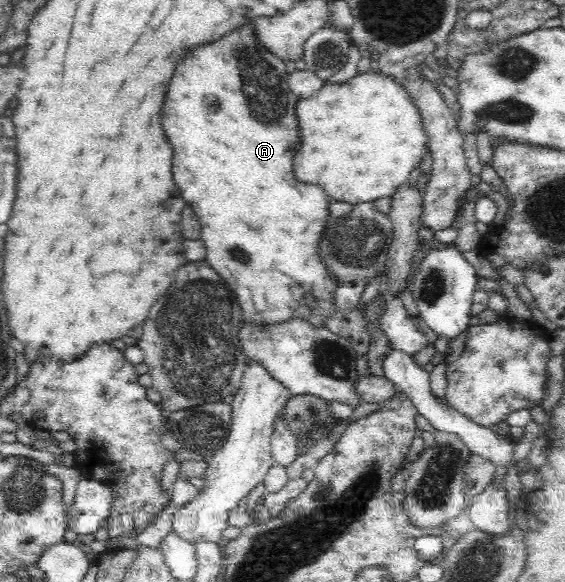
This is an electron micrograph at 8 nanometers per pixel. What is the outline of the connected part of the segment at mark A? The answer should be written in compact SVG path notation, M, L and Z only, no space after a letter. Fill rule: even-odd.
M238 28L236 32L228 34L226 38L202 46L194 50L186 60L182 60L174 72L174 78L168 88L168 96L162 108L162 126L168 136L168 142L174 148L172 159L173 180L176 188L180 188L181 198L191 204L195 216L199 218L201 224L201 239L206 245L207 254L205 261L226 281L226 284L236 293L236 301L240 303L241 324L258 324L260 328L272 324L288 323L288 320L300 319L308 320L312 327L326 327L327 320L335 312L335 298L333 294L337 288L337 279L327 270L327 266L320 260L320 253L312 260L312 246L320 248L319 244L323 239L323 232L328 221L332 218L329 212L329 204L333 201L328 200L328 195L324 196L324 190L316 184L300 183L294 177L292 162L292 148L296 148L296 140L300 138L300 125L298 125L296 105L300 100L288 86L287 73L284 61L278 59L274 53L262 47L256 36L252 33L252 28Z

